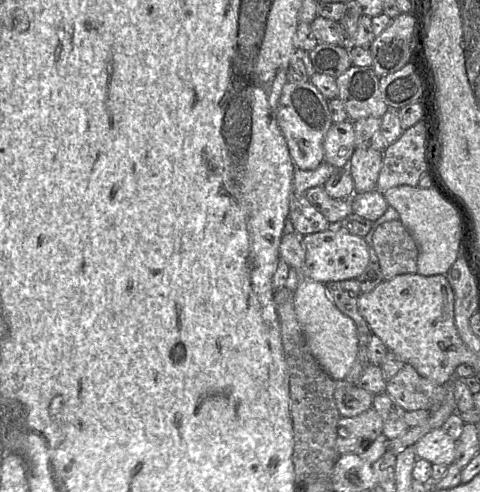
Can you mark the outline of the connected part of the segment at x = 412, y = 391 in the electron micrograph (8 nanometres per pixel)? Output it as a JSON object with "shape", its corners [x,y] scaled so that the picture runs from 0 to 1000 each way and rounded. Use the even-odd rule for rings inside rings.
{"shape":[[[844,740],[823,764],[806,772],[802,799],[844,835],[896,833],[927,803],[927,789],[919,783],[879,766],[860,744]]]}

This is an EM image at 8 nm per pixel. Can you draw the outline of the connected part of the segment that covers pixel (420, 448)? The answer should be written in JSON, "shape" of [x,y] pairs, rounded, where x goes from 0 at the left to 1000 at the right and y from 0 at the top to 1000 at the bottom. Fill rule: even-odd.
{"shape":[[[917,868],[885,882],[860,909],[869,931],[885,933],[900,943],[938,947],[948,937],[948,902],[950,892]]]}

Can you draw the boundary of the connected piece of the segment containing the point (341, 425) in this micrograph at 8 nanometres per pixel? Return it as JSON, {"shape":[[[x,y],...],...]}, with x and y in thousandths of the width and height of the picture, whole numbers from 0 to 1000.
{"shape":[[[777,825],[738,848],[710,846],[702,860],[700,915],[708,925],[725,921],[750,925],[758,917],[758,904],[788,888],[796,872],[796,850]]]}

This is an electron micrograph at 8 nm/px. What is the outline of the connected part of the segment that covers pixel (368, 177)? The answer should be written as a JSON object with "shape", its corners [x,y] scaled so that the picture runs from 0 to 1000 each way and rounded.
{"shape":[[[742,301],[725,333],[740,394],[783,384],[796,341],[798,309],[775,301]]]}

